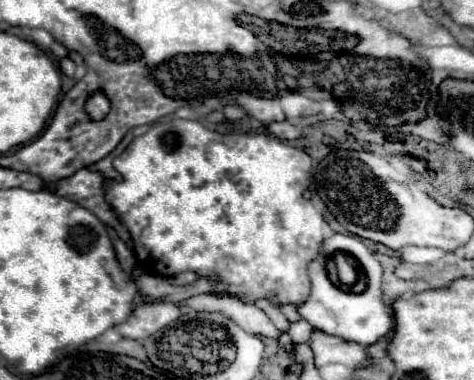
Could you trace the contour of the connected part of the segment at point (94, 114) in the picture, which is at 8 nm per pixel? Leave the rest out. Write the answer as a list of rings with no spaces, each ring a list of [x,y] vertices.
[[[94,92],[84,104],[84,110],[92,120],[102,120],[110,112],[110,100],[104,92]]]

